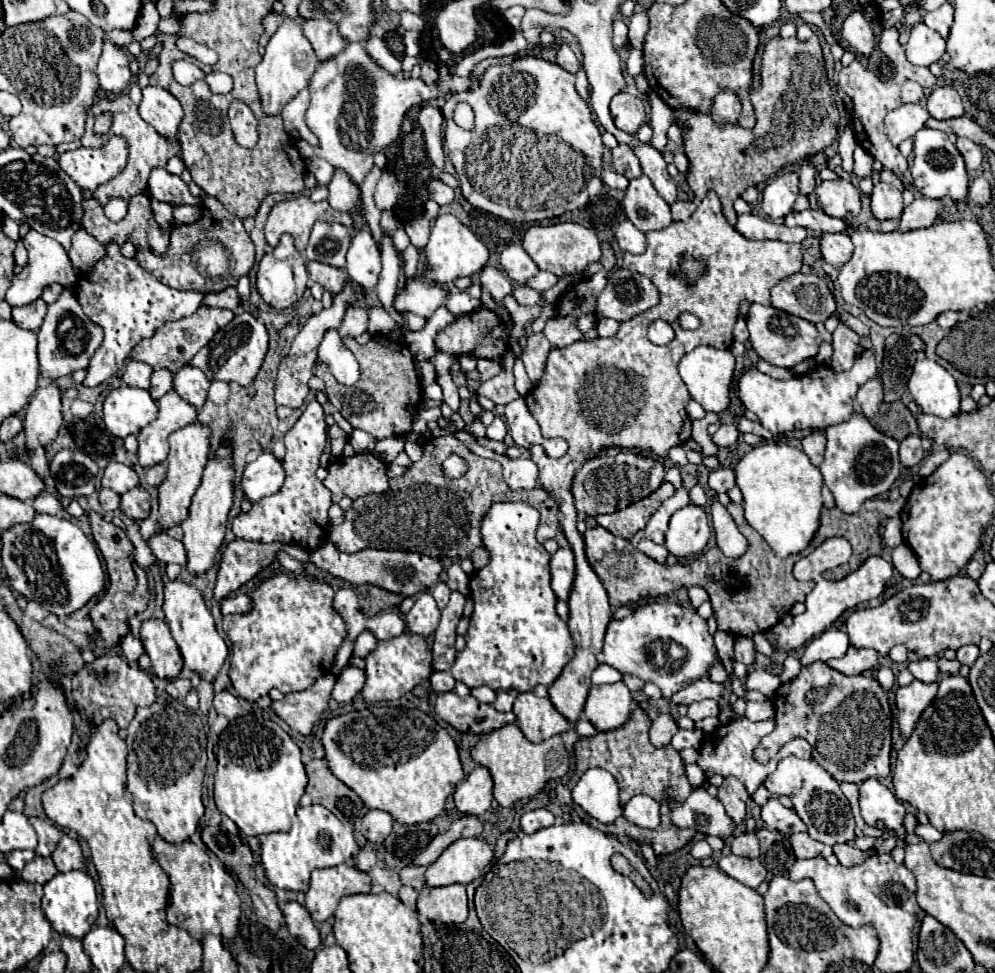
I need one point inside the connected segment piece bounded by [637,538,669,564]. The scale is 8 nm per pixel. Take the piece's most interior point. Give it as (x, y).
(659, 553)

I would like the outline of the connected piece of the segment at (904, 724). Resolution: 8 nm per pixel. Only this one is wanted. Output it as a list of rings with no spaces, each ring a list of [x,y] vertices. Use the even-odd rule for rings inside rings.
[[[913,680],[909,686],[897,688],[895,704],[897,704],[899,730],[903,738],[911,736],[915,722],[919,720],[921,712],[931,704],[935,694],[937,694],[937,684],[923,684],[919,680]]]

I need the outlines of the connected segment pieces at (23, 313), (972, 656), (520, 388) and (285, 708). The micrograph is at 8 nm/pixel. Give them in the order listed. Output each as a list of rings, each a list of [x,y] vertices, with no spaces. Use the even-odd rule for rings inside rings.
[[[39,298],[33,304],[13,308],[13,322],[17,326],[23,326],[23,330],[39,332],[39,326],[43,324],[43,318],[45,318],[45,312],[47,312],[47,304]]]
[[[963,646],[963,648],[957,650],[957,660],[961,664],[967,664],[967,666],[971,666],[977,660],[977,656],[979,656],[979,648],[977,646]]]
[[[517,343],[512,347],[512,352],[515,355],[515,364],[513,374],[515,377],[515,388],[520,396],[525,397],[533,388],[532,382],[529,380],[527,372],[522,362],[522,349]]]
[[[325,674],[311,688],[287,694],[279,702],[271,702],[271,710],[279,718],[283,718],[295,732],[309,736],[321,712],[327,710],[329,706],[333,686],[335,686],[335,676]]]

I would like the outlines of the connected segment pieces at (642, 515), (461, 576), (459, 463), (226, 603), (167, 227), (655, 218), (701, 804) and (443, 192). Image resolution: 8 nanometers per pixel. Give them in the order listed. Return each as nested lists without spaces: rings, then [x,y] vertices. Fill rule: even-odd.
[[[663,482],[663,486],[659,486],[659,490],[655,490],[653,494],[649,494],[647,498],[623,508],[623,510],[617,510],[613,514],[603,514],[603,516],[597,516],[597,524],[603,526],[605,530],[609,530],[611,534],[615,536],[621,536],[625,540],[631,540],[635,536],[637,530],[645,528],[647,520],[651,518],[651,514],[661,506],[661,502],[669,496],[675,494],[675,488],[673,484],[669,482]]]
[[[457,562],[447,568],[447,586],[451,590],[457,590],[457,592],[469,596],[469,576],[461,570],[461,566]]]
[[[451,454],[445,462],[443,462],[443,472],[447,478],[461,478],[465,472],[467,472],[467,462],[457,456],[457,454]]]
[[[233,594],[233,596],[227,596],[220,604],[223,616],[235,614],[235,612],[249,612],[251,606],[253,606],[251,598],[245,596],[245,594]]]
[[[152,197],[150,198],[150,203],[155,220],[164,232],[170,234],[174,223],[174,207],[169,204],[165,204],[164,202],[159,202]]]
[[[647,176],[631,180],[625,192],[623,206],[627,218],[641,232],[663,230],[673,222],[671,206],[659,196],[659,192],[655,190],[655,186]]]
[[[695,788],[683,804],[673,804],[671,812],[671,820],[679,828],[693,828],[719,838],[727,838],[735,830],[735,824],[725,814],[723,804],[709,796],[705,788]]]
[[[431,180],[431,184],[429,184],[429,194],[431,194],[431,198],[433,198],[435,202],[439,202],[439,204],[449,204],[449,202],[453,200],[453,188],[447,186],[447,184],[441,182],[441,180]]]

